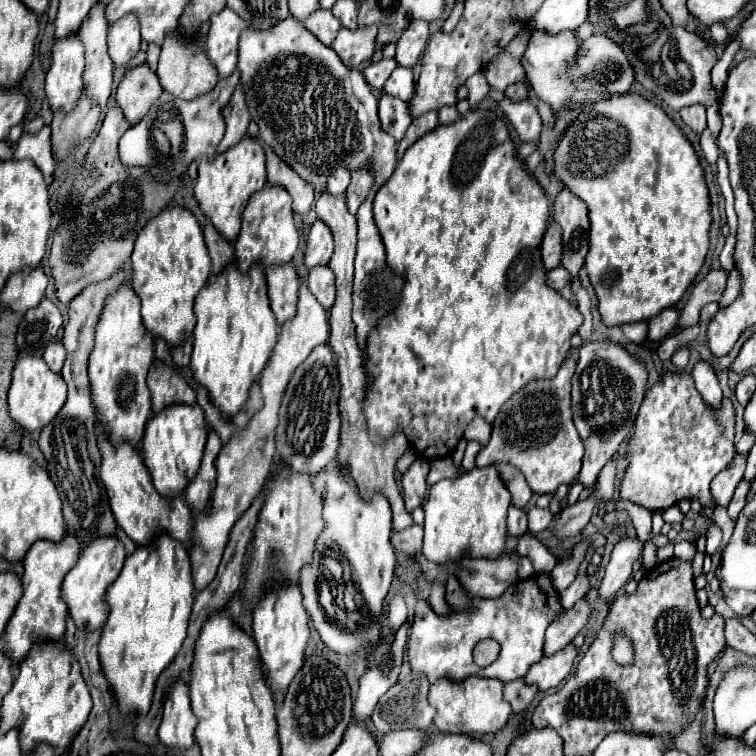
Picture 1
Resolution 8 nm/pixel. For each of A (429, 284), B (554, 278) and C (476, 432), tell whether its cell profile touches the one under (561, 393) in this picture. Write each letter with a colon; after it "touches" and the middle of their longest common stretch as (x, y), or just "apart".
A: touches (527, 384)
B: apart
C: touches (489, 436)

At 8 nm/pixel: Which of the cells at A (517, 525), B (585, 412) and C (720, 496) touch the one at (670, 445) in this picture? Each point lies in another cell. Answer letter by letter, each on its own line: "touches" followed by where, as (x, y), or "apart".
A: apart
B: touches (639, 408)
C: touches (715, 476)

